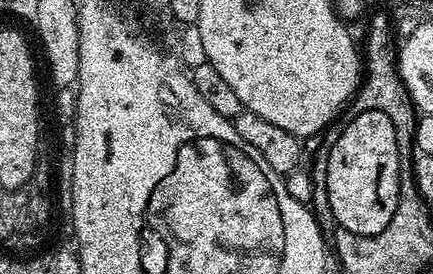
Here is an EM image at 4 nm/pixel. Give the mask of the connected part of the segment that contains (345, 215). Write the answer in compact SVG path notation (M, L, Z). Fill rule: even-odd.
M365 112L348 125L342 137L330 149L327 161L327 197L330 199L332 222L340 230L374 235L383 233L391 221L401 198L399 189L399 145L395 145L395 125L391 125L387 113Z

